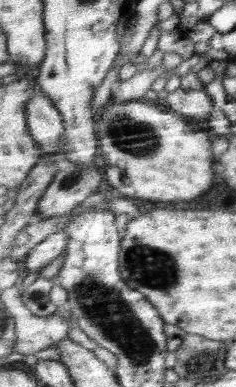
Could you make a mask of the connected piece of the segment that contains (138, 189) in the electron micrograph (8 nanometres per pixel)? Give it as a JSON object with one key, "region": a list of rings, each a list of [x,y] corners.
{"region":[[[147,99],[112,103],[98,117],[100,149],[105,159],[105,174],[110,185],[124,196],[155,201],[191,201],[209,193],[215,185],[215,151],[213,139],[205,131],[193,131],[189,118],[179,115],[164,103]]]}

